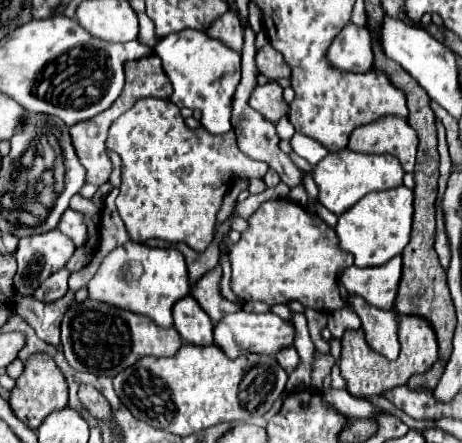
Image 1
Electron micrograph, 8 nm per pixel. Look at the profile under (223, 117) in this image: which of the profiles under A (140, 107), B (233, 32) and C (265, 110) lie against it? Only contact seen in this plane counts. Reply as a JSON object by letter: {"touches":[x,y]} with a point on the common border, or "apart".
{"A":{"touches":[214,134]},"B":{"touches":[223,43]},"C":"apart"}

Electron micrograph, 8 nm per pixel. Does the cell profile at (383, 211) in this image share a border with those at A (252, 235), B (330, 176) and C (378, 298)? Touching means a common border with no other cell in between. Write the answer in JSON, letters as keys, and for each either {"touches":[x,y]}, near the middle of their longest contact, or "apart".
{"A":{"touches":[341,249]},"B":{"touches":[367,195]},"C":{"touches":[376,266]}}

